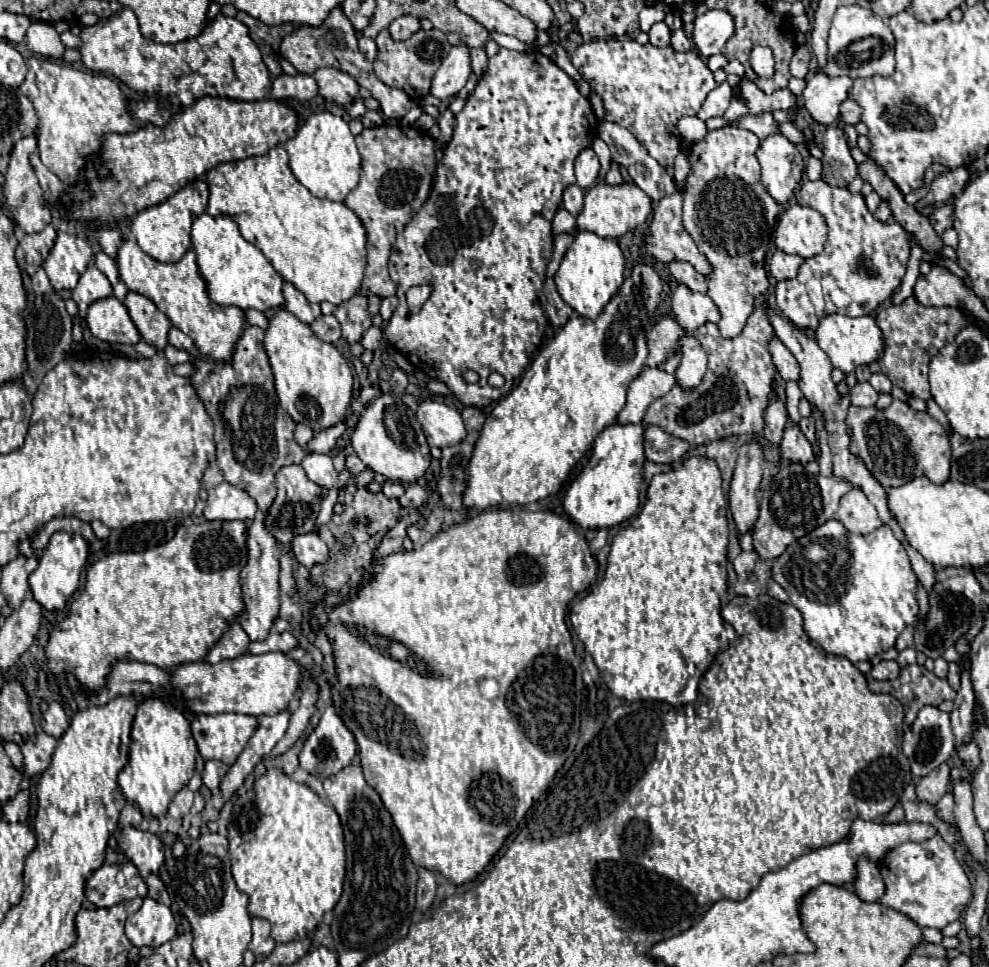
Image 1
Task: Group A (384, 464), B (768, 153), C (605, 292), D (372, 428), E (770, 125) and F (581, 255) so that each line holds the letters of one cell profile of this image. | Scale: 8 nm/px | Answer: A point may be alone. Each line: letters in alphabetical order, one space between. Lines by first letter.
A D
B
C F
E

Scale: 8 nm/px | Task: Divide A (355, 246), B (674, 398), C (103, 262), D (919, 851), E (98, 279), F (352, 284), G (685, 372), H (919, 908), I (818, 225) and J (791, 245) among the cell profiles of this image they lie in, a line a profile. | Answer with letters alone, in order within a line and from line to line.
A F
B
C
D H
E
G
I J

